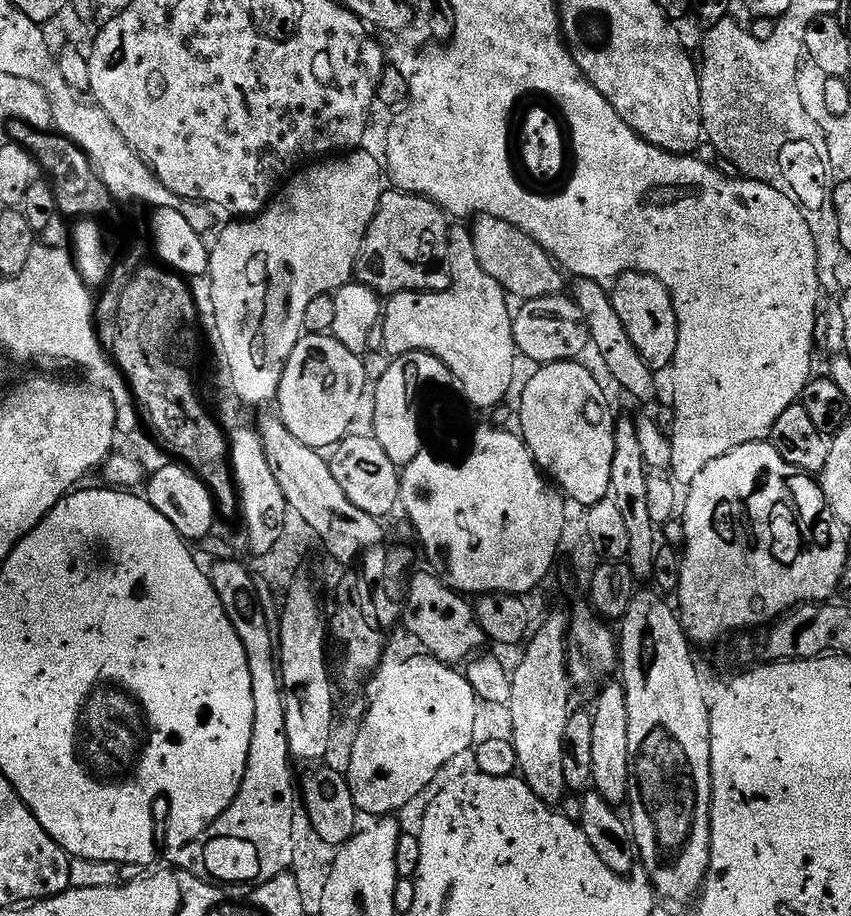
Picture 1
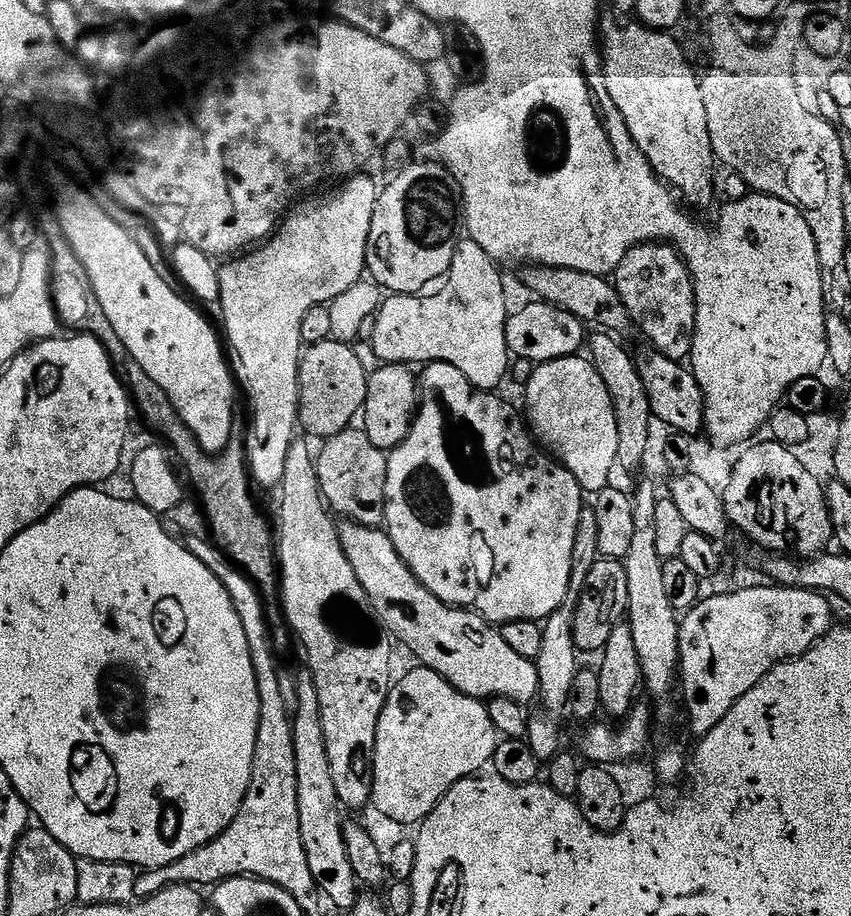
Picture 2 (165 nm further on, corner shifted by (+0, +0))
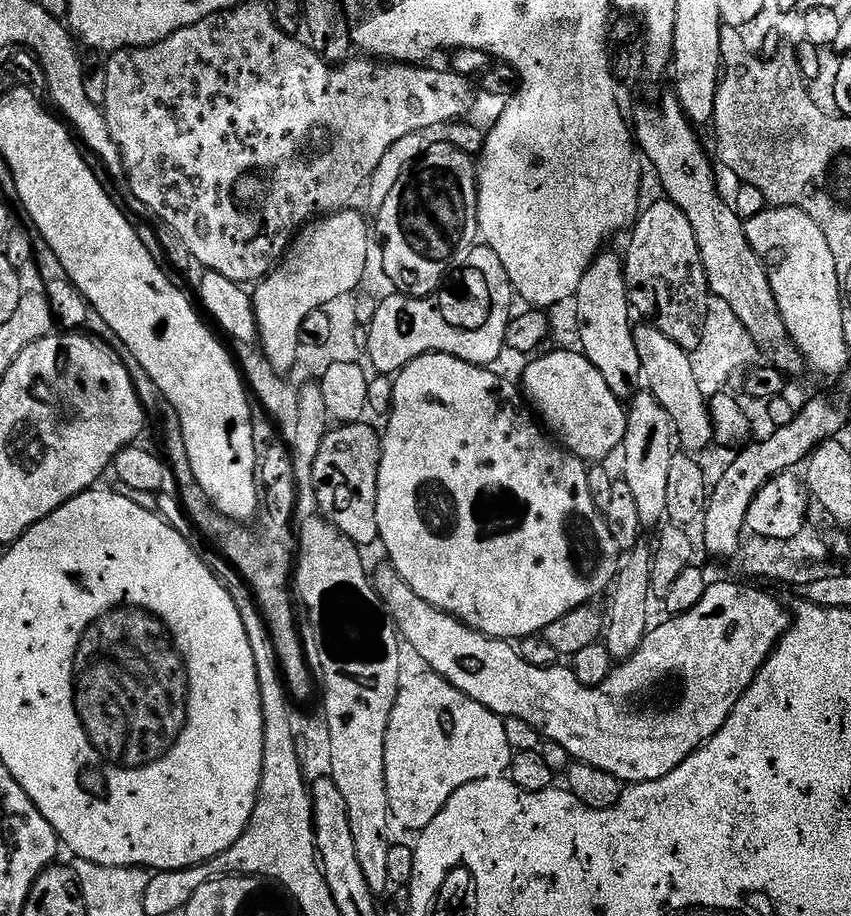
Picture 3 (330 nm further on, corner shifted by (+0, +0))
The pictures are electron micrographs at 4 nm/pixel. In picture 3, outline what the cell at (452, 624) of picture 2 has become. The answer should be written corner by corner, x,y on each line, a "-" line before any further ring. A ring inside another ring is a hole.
391,568
379,572
374,586
401,639
412,644
425,665
437,676
450,681
456,689
497,716
528,722
545,741
553,740
564,747
573,761
606,770
606,774
614,774
614,778
628,786
666,778
670,770
686,762
691,752
697,752
711,740
730,718
734,706
790,627
789,609
787,612
770,593
743,588
740,584
712,582
693,609
649,629
644,636
644,645
630,659
617,663
606,682
587,688
578,682
571,667
530,666
511,643
484,636
448,612
430,606

